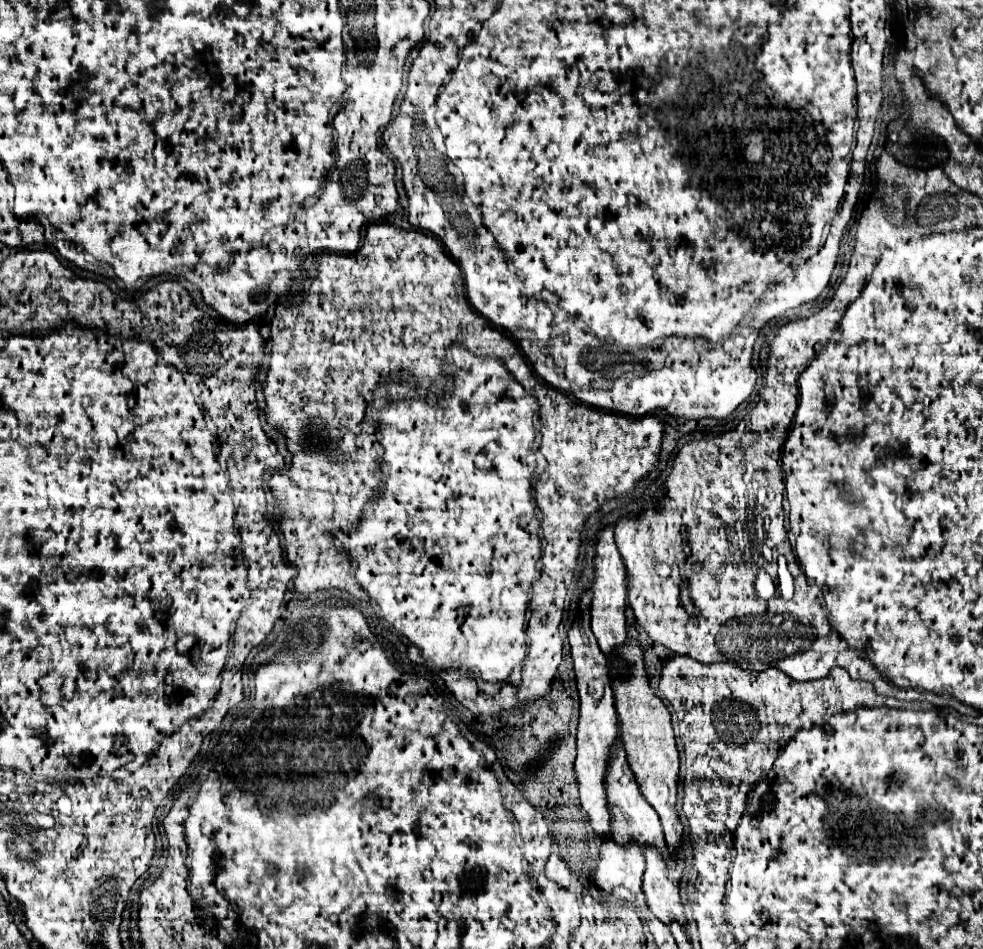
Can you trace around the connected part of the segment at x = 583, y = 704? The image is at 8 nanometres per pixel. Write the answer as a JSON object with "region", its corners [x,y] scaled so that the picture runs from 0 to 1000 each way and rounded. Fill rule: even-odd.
{"region":[[[584,658],[578,666],[578,674],[582,681],[584,708],[588,717],[588,729],[590,729],[590,761],[586,773],[588,797],[586,797],[584,813],[590,830],[590,845],[598,858],[604,879],[606,883],[616,885],[623,883],[623,875],[621,875],[623,860],[619,856],[619,843],[614,835],[614,809],[619,809],[619,797],[623,797],[623,784],[629,780],[629,754],[625,744],[625,731],[623,731],[616,691],[606,679],[600,658]]]}

